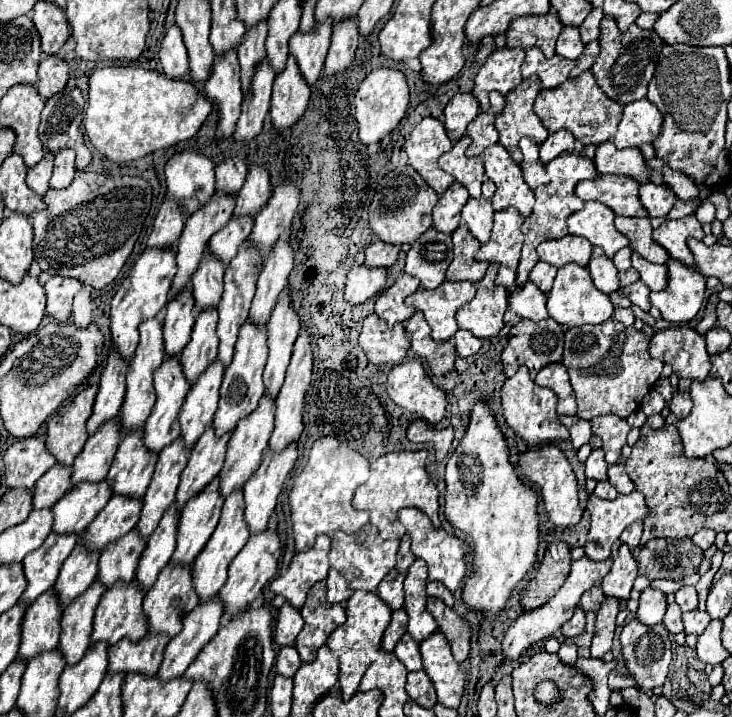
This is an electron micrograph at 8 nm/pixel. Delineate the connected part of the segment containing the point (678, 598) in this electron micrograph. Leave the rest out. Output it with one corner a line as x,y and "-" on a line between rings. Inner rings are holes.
683,586
675,592
675,602
679,604
681,612
691,612
697,608
697,590
695,586

